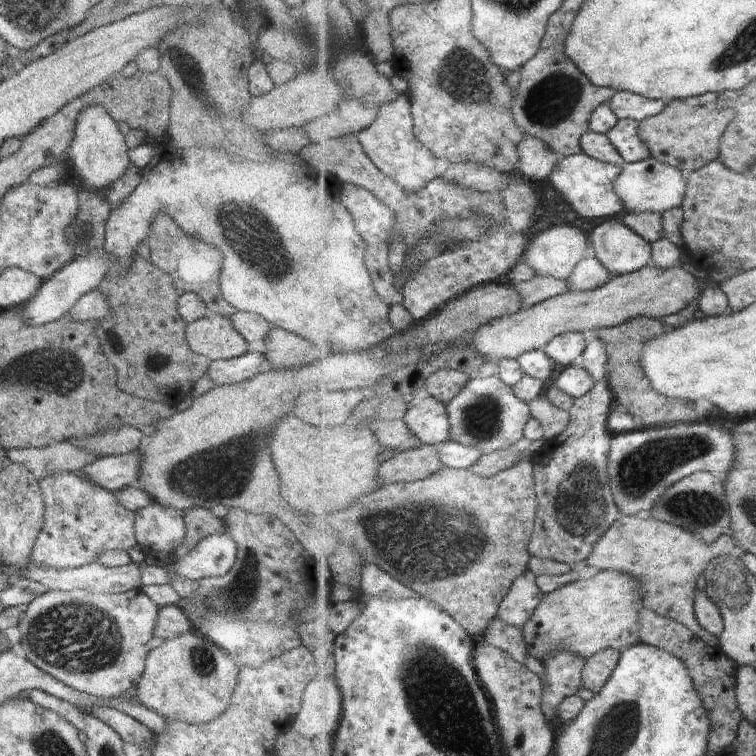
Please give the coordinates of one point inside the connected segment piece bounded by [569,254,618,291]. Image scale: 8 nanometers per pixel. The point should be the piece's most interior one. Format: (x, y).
(591, 273)

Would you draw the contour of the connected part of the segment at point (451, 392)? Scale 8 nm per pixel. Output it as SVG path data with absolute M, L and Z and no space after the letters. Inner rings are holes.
M442 369L431 374L426 387L432 396L450 404L470 383L472 375L456 369Z

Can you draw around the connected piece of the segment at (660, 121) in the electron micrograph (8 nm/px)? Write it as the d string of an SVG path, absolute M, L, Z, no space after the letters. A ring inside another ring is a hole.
M676 99L668 102L666 110L659 115L648 117L641 121L640 136L646 141L646 144L652 151L652 156L672 166L681 168L689 173L697 171L707 164L721 160L721 145L723 144L723 136L727 132L727 128L735 122L736 112L732 110L724 110L724 108L709 108L707 106L690 106L685 99Z

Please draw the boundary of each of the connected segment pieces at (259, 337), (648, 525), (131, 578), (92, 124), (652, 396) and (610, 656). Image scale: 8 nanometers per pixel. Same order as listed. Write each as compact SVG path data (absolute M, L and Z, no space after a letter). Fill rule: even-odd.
M237 311L230 318L236 332L248 343L249 352L263 352L270 332L270 323L254 313Z
M625 515L612 526L608 536L599 542L586 563L596 566L600 571L632 573L635 579L641 580L645 592L643 606L688 625L708 644L718 646L721 637L705 629L697 616L698 578L705 574L714 559L736 552L738 546L733 534L724 533L716 542L707 543L695 532L652 515Z
M166 551L159 554L159 557L148 555L142 563L133 563L122 565L121 567L107 567L102 563L92 563L76 568L55 569L44 565L39 565L31 558L28 564L19 570L20 579L30 579L37 583L44 584L54 591L71 591L72 589L88 589L92 593L112 593L120 594L129 590L140 590L144 584L142 582L142 572L146 572L148 568L157 566L164 567L165 565L174 564L178 560L174 551Z
M103 104L88 105L78 113L69 152L69 171L76 174L82 186L88 189L108 190L126 172L130 164L124 135Z
M640 317L623 325L599 329L596 333L609 348L610 369L608 378L612 381L612 388L615 388L615 393L621 404L626 406L626 410L645 420L646 428L700 420L692 402L688 402L686 399L669 397L656 390L645 371L643 358L647 345L650 341L655 341L667 334L663 322L658 319ZM688 406L690 406L690 410L688 410Z
M608 649L590 657L584 671L585 688L595 693L602 692L620 664L622 655L618 649Z

